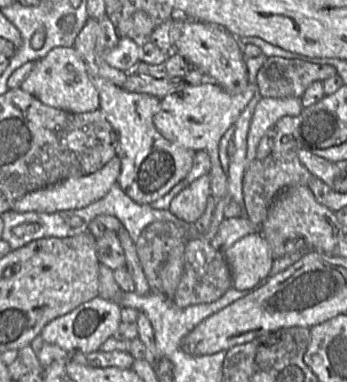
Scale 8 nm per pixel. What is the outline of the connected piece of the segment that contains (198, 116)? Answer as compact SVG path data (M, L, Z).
M200 83L186 86L167 94L160 100L154 115L154 125L160 134L171 143L193 151L206 151L211 160L209 172L211 196L217 200L228 196L228 177L223 172L219 159L219 142L227 129L235 123L253 96L253 86L239 93L225 91L216 83Z

